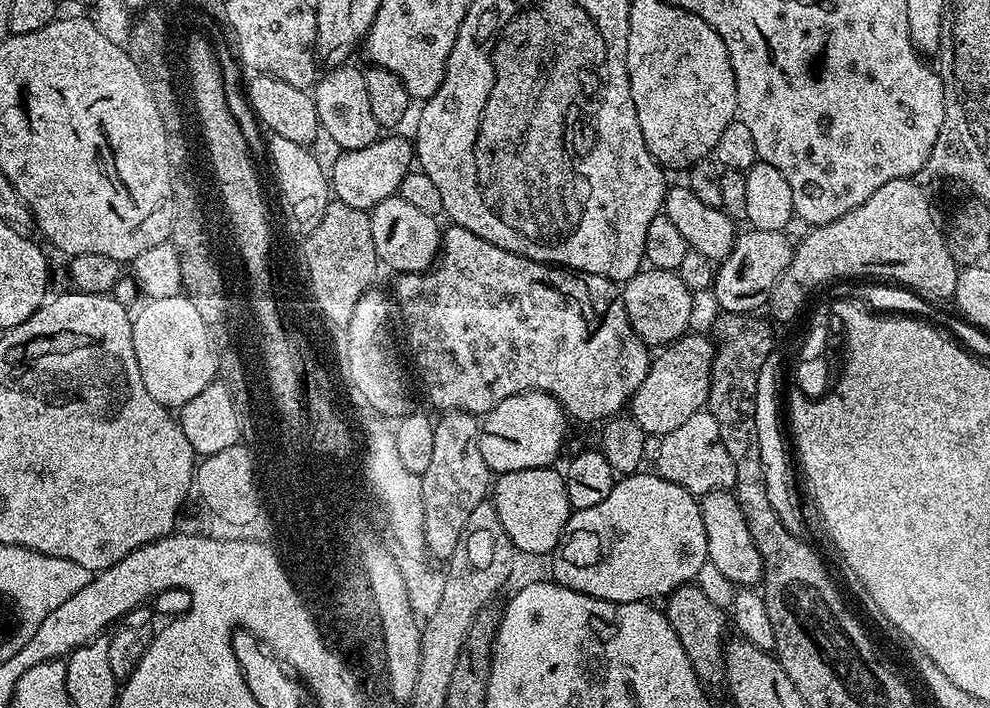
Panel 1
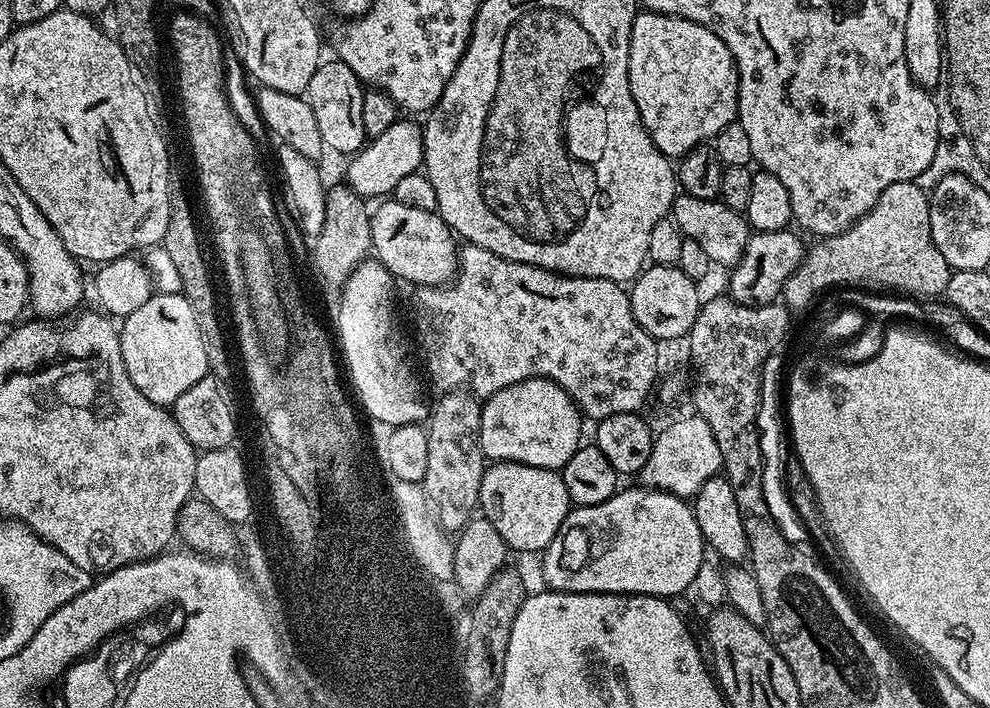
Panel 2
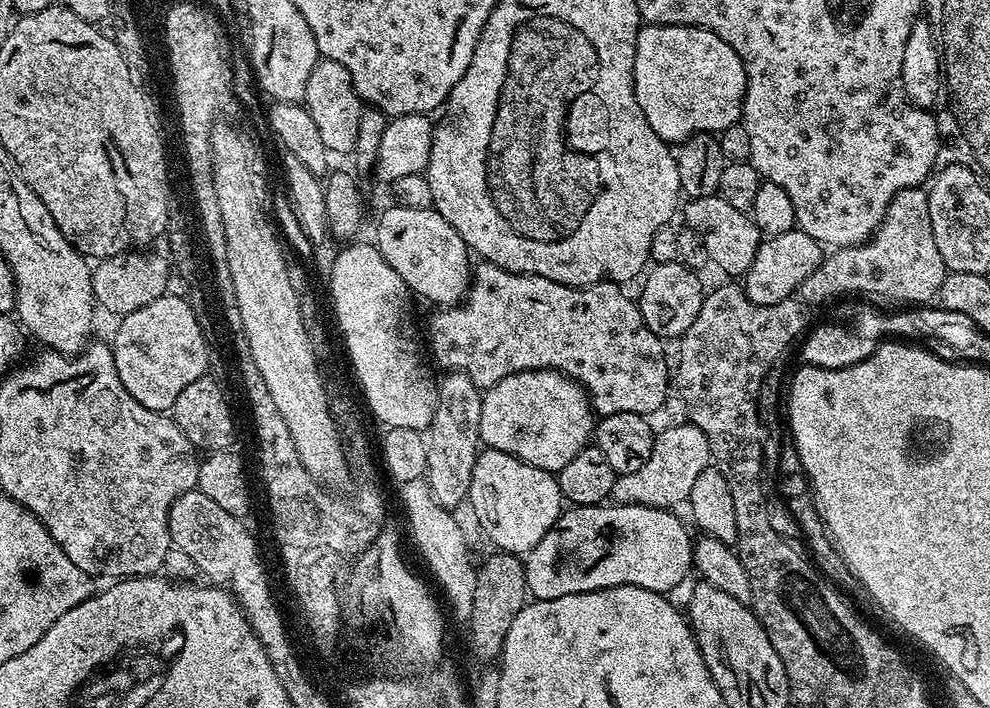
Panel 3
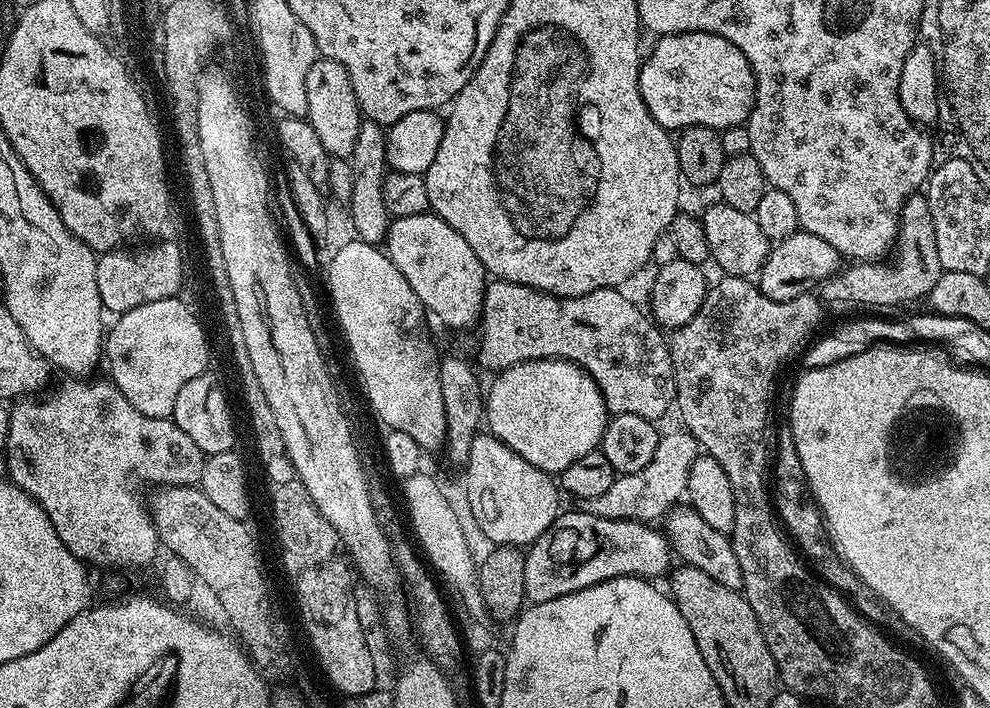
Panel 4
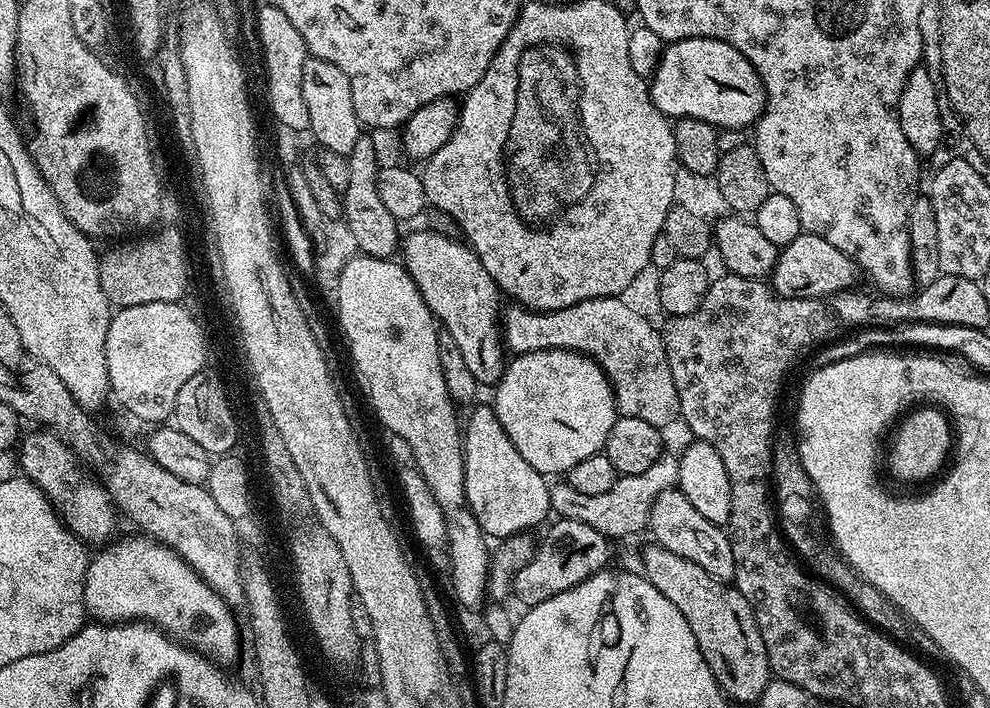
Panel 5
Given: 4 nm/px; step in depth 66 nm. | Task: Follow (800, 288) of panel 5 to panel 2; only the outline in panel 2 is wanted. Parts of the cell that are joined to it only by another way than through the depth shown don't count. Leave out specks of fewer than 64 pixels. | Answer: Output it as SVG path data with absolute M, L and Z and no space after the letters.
M792 230L783 232L753 231L746 242L746 250L737 264L731 265L732 277L728 280L727 295L742 306L758 307L773 303L783 293L784 283L798 270L804 260L806 244Z

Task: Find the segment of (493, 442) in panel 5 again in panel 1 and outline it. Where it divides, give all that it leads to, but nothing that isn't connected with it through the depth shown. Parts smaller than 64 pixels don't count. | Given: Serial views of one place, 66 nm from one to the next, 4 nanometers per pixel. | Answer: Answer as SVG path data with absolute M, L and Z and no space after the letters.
M555 467L527 468L502 472L495 477L490 488L492 505L498 510L498 518L506 530L517 553L529 552L532 556L550 554L560 541L570 509L563 475Z

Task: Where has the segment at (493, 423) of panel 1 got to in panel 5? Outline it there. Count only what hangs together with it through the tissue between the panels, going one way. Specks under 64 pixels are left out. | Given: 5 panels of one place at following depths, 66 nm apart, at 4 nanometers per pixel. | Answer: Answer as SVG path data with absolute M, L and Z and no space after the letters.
M543 348L513 355L505 363L504 373L494 385L494 392L496 417L502 430L506 430L510 442L514 442L514 450L518 450L518 454L522 454L522 458L526 458L526 462L545 478L556 478L552 476L559 472L560 475L567 474L582 462L582 458L603 453L604 443L618 415L612 387L600 365L591 356L570 348Z

